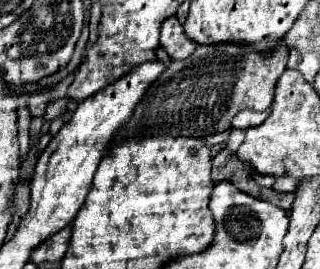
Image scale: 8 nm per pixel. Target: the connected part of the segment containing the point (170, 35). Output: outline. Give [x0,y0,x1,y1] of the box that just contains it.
[160,16,196,60]

